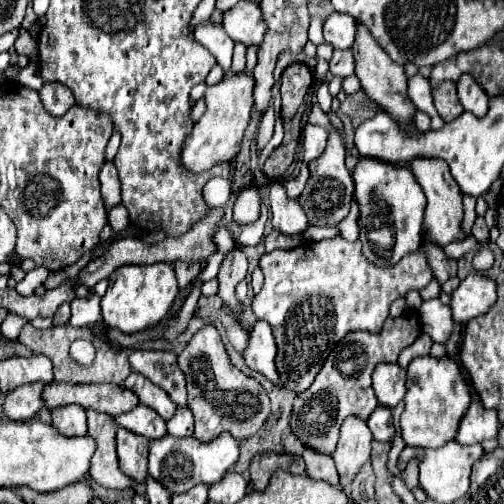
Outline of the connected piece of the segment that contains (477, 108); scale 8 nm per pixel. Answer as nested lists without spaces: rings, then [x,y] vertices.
[[[460,76],[456,88],[464,110],[472,112],[474,116],[484,116],[488,112],[488,94],[476,84],[476,80],[472,80],[472,76]]]

